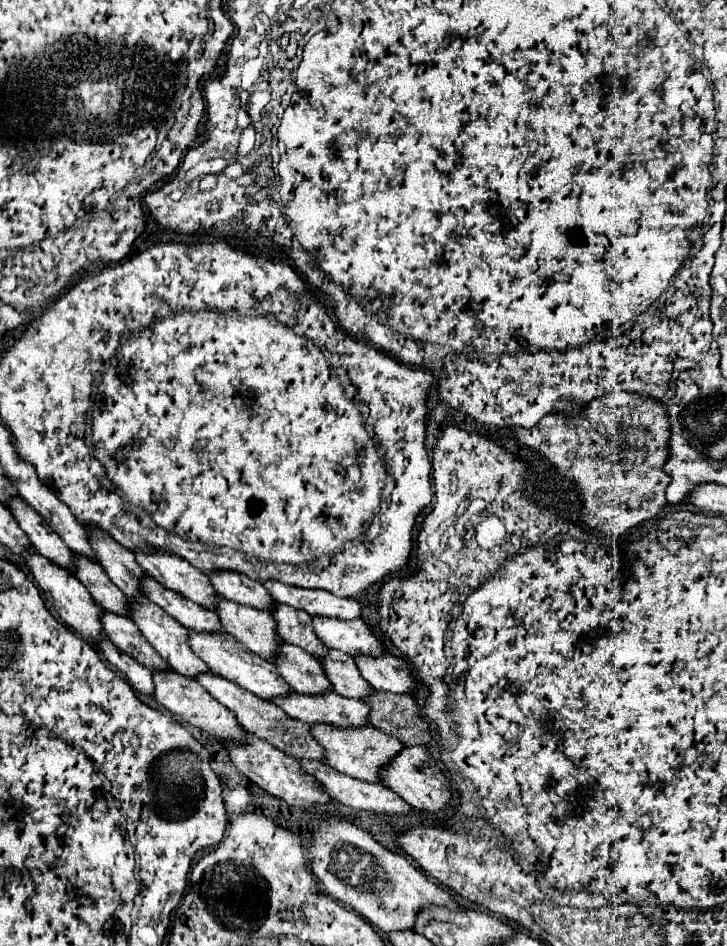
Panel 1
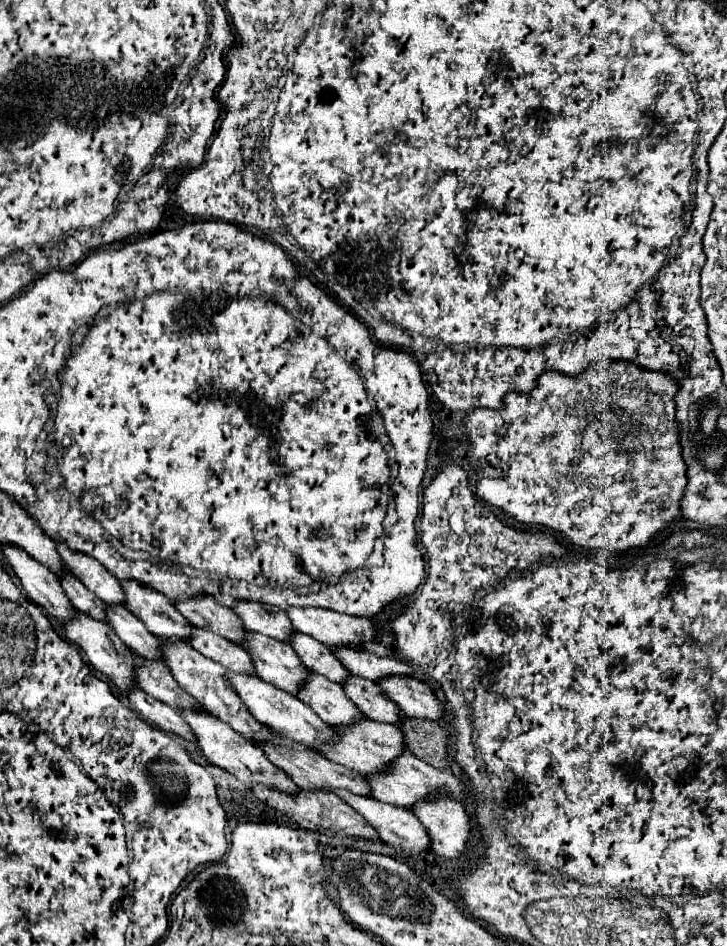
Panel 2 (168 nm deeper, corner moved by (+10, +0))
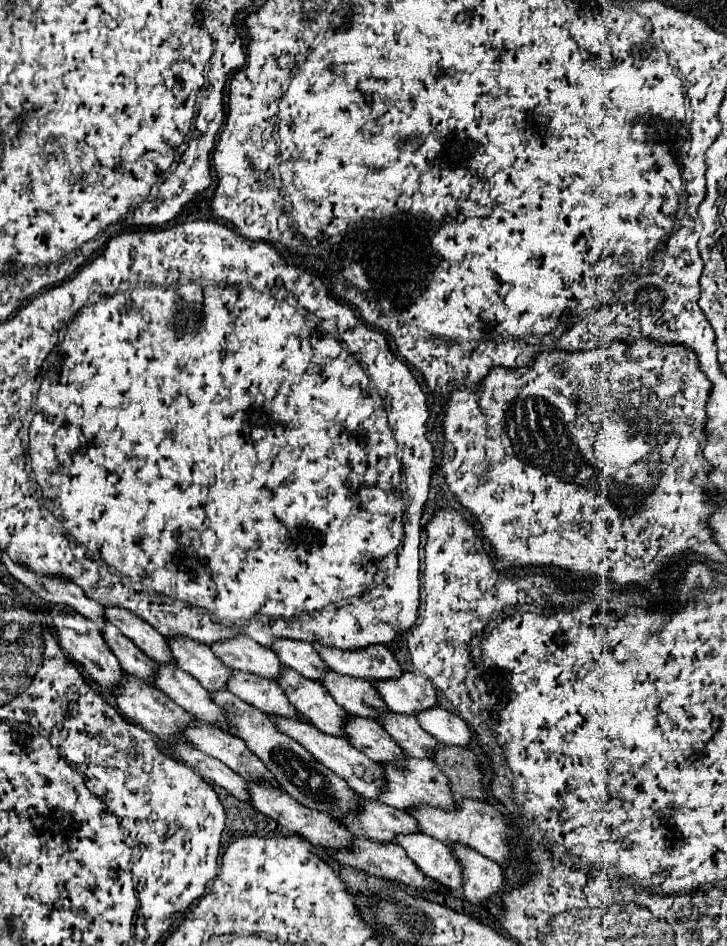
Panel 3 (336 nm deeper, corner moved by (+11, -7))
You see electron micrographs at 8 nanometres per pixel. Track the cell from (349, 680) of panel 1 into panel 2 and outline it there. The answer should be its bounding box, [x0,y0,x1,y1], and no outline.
[343,675,401,723]

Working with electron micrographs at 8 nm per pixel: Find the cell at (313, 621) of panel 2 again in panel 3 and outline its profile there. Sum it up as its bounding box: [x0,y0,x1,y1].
[316,644,402,682]

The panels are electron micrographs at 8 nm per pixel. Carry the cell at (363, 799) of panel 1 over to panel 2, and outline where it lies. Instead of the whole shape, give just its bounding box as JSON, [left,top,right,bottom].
[337,789,431,853]

